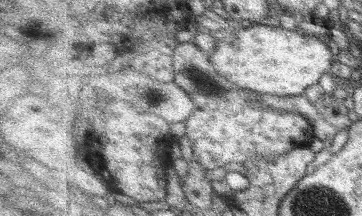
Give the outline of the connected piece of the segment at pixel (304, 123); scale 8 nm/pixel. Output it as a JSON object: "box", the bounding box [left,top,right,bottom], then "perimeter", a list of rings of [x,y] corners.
{"box":[174,42,315,169],"perimeter":[[[181,42],[174,53],[176,81],[185,89],[197,105],[195,117],[186,122],[186,135],[194,148],[194,156],[207,169],[219,169],[229,163],[246,165],[251,160],[275,158],[297,147],[309,147],[315,139],[313,125],[294,110],[255,107],[247,99],[258,100],[256,93],[237,88],[225,76],[221,76],[210,63],[209,54],[195,43]]]}

